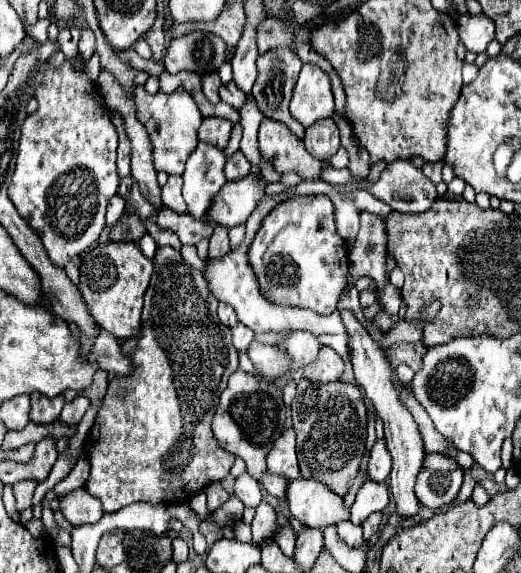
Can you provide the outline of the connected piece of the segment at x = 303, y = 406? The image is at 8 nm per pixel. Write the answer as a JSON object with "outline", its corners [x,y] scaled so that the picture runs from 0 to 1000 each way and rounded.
{"outline":[[[578,661],[562,696],[562,749],[570,756],[574,815],[585,836],[624,843],[639,860],[666,864],[693,812],[704,763],[704,710],[685,672],[674,668],[597,668]]]}

